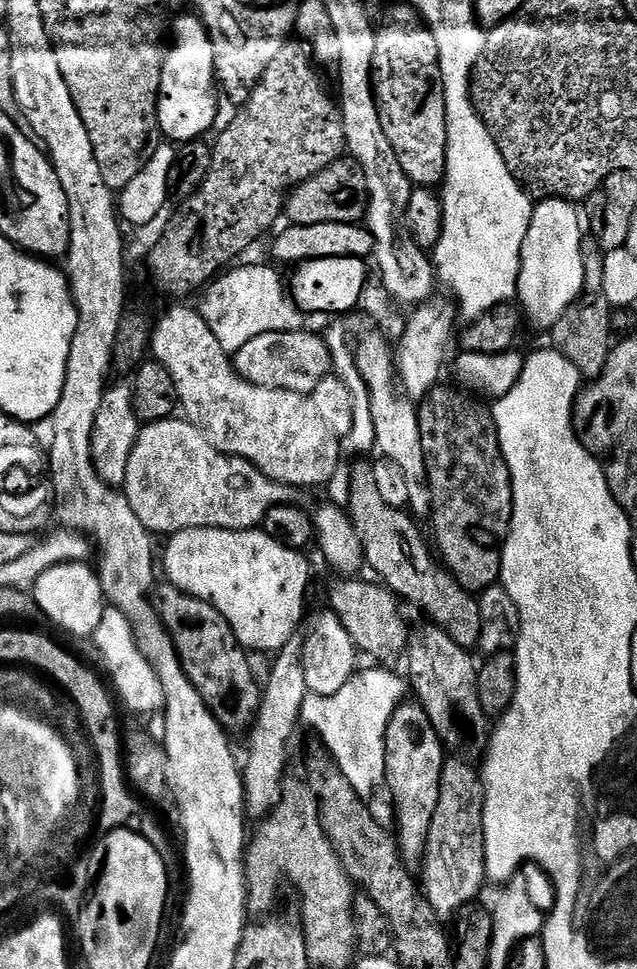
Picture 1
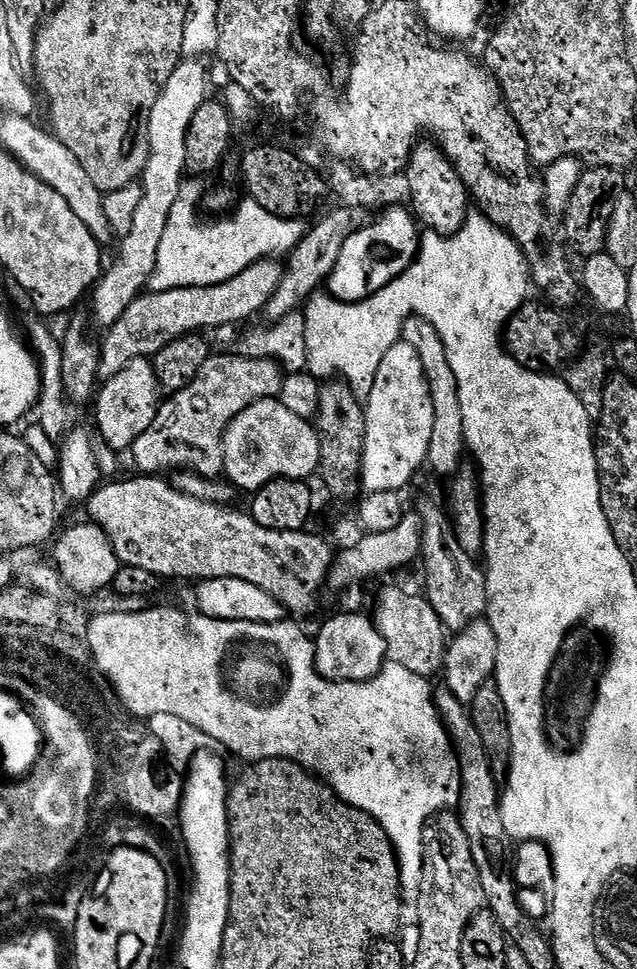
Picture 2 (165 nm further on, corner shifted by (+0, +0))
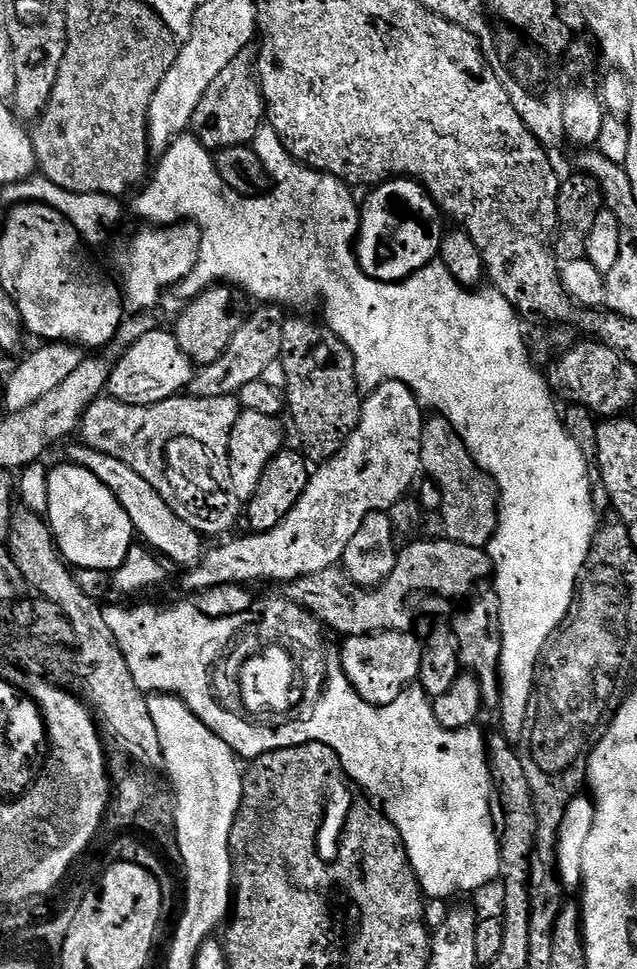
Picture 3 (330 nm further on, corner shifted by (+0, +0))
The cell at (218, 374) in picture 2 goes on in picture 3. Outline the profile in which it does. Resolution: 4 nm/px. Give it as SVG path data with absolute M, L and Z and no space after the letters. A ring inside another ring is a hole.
M181 394L178 396L171 396L168 400L163 400L157 404L150 406L134 406L126 402L118 402L111 398L101 398L95 400L88 409L85 410L84 416L80 419L80 427L78 429L79 435L84 435L83 443L88 445L94 451L105 452L107 455L112 455L116 459L120 459L130 469L137 471L138 474L145 479L165 499L165 502L172 505L175 514L182 518L184 522L188 522L194 530L200 532L205 537L220 536L223 532L228 532L236 524L236 519L241 519L242 516L242 502L238 498L238 494L234 494L232 483L230 482L230 466L228 465L228 447L230 446L230 434L234 422L238 422L242 409L238 403L235 395L224 397L194 397L189 394Z

